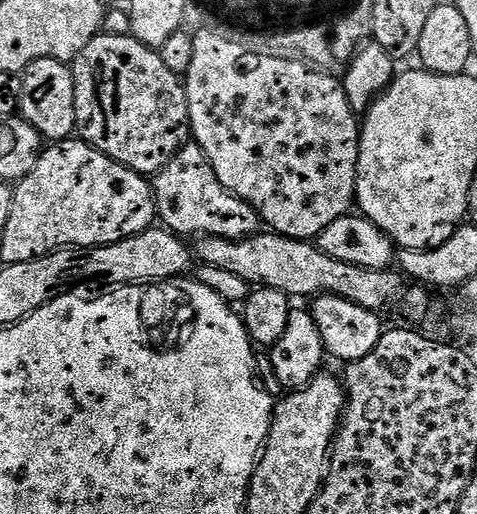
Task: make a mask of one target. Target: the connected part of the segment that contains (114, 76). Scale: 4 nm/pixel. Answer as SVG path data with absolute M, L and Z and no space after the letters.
M102 32L96 34L91 40L91 44L87 44L87 48L83 48L83 52L79 52L79 56L73 59L71 69L75 80L76 133L79 135L80 141L85 142L88 146L94 146L95 149L103 152L111 160L123 164L128 170L133 170L136 174L152 176L158 174L185 147L186 142L190 141L189 105L185 95L185 83L178 74L171 72L171 68L167 68L167 64L163 64L160 53L154 47L144 46L140 40L128 34L106 34Z

